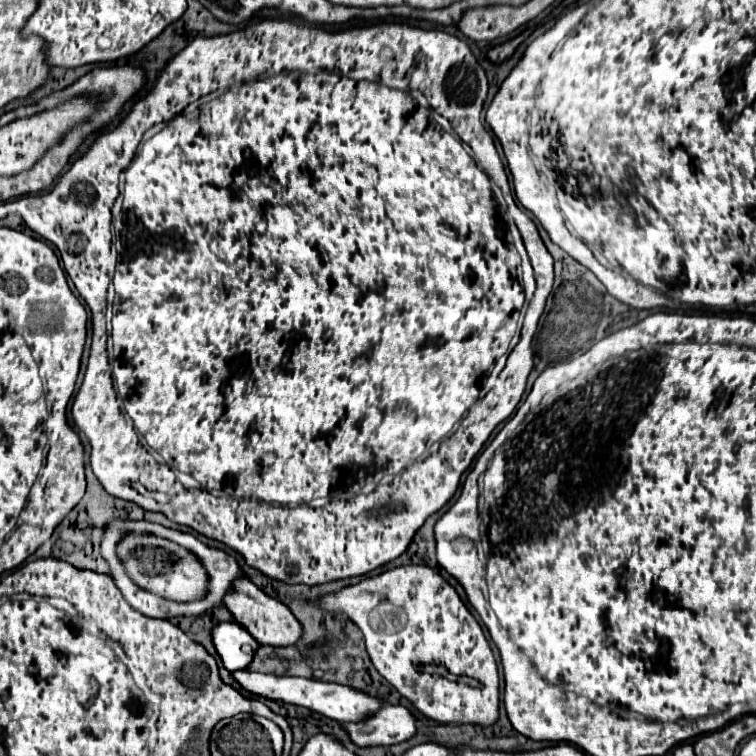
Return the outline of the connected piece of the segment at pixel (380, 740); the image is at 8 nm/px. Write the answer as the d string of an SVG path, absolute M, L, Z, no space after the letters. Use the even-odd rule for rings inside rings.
M382 706L362 722L342 724L348 738L360 746L392 746L416 734L416 720L404 706Z

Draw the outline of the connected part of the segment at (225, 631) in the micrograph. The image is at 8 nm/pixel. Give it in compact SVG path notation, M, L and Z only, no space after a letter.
M222 622L212 628L212 642L228 672L244 670L258 648L258 642L236 622Z

